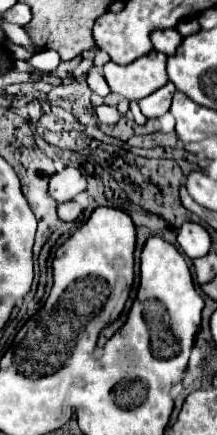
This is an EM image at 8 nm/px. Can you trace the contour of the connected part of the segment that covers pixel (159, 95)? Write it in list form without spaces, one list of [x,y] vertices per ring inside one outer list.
[[[169,81],[169,83],[163,85],[161,89],[153,91],[153,93],[147,95],[147,97],[143,97],[143,99],[139,101],[139,107],[141,107],[143,115],[151,119],[151,117],[161,117],[163,113],[167,113],[169,107],[171,107],[171,99],[173,99],[175,91],[177,91],[175,85]]]

